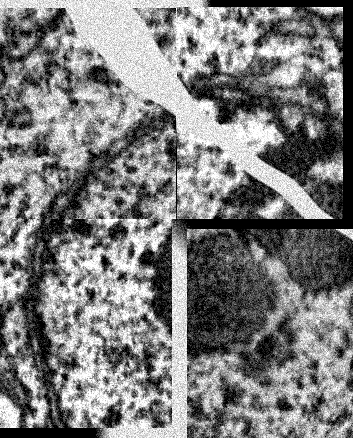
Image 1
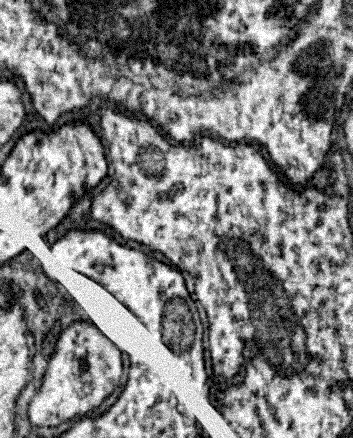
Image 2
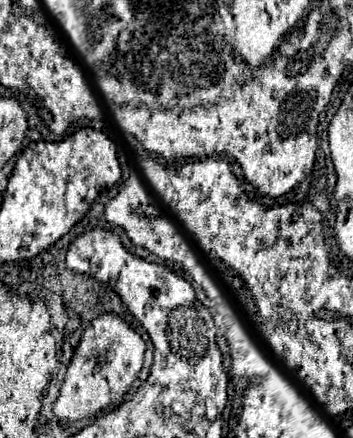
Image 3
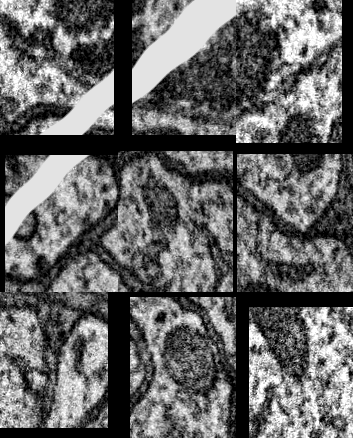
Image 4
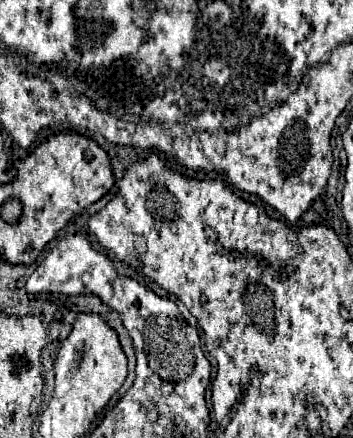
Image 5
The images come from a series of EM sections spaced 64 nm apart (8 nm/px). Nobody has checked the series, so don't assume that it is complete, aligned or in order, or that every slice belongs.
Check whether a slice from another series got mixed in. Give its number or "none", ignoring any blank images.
1

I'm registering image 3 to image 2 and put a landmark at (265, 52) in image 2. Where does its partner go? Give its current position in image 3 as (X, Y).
(248, 56)

